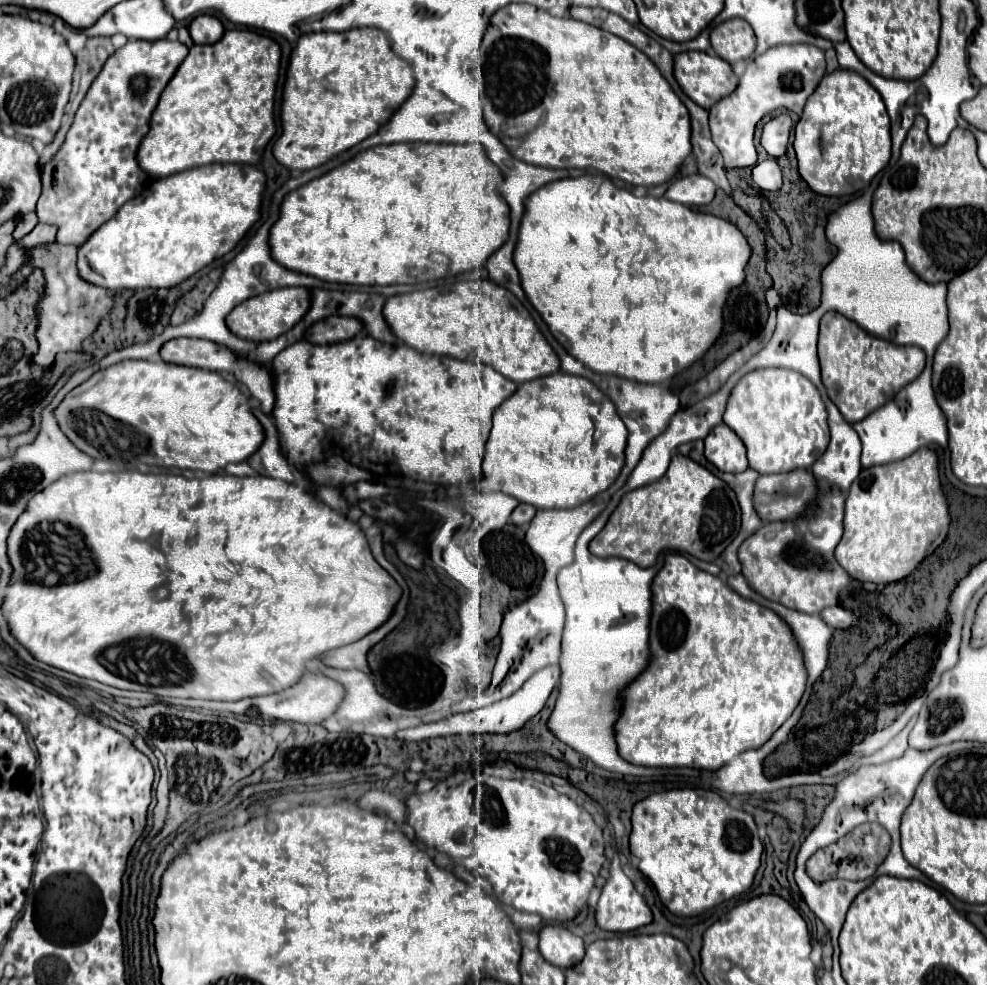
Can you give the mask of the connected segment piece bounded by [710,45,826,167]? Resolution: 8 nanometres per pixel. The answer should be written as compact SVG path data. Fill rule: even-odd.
M776 45L752 59L740 77L738 89L710 109L710 129L716 147L722 151L726 167L754 167L754 127L770 111L788 109L802 113L810 93L814 93L822 75L826 73L824 51L814 45ZM824 63L824 71L822 71Z

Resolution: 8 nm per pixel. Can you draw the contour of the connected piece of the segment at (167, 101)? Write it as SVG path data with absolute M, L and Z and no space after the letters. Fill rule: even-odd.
M248 29L224 31L222 39L212 45L192 45L188 57L166 85L152 115L150 133L140 143L140 167L158 179L210 163L258 163L266 145L276 135L274 103L280 57L280 45L274 39Z

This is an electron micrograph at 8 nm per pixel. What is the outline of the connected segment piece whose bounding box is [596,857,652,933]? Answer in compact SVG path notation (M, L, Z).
M618 857L612 861L610 879L600 895L596 923L600 929L612 933L626 933L652 923L650 907L634 889L634 883L624 875Z

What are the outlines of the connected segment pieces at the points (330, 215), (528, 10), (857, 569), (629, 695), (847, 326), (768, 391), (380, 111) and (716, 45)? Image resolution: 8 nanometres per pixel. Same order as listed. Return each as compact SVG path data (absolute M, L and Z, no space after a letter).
M394 143L394 145L378 145L374 149L366 149L358 153L348 163L332 169L330 173L302 185L296 191L290 191L280 207L280 217L270 229L270 247L272 257L284 265L286 269L294 269L298 273L306 273L332 283L348 283L348 285L392 285L392 283L426 283L436 281L448 275L458 275L470 269L478 269L486 265L488 257L500 249L508 241L510 231L510 207L502 195L504 175L502 171L488 159L484 147L480 143L466 145L450 145L450 143Z
M506 5L502 11L490 19L490 27L484 35L482 43L482 73L484 73L484 93L482 93L482 103L484 103L484 117L488 123L488 129L508 147L508 151L532 165L540 167L550 167L550 169L596 169L612 179L620 179L630 185L642 185L642 187L652 187L652 185L662 185L668 183L684 163L684 159L692 153L692 127L690 127L690 115L686 105L680 101L680 97L672 91L670 83L662 77L658 67L638 49L634 49L630 43L626 43L622 37L602 31L594 25L576 21L572 17L554 17L542 9L536 9L532 5Z
M924 447L902 461L862 469L846 497L844 537L836 547L836 559L858 581L894 583L908 577L934 551L934 541L948 523L938 457Z
M678 553L666 555L664 567L658 571L658 575L652 583L652 599L654 599L652 619L650 619L652 663L624 691L624 709L616 723L616 743L618 743L620 755L626 761L630 761L634 765L644 765L644 767L694 767L694 769L714 771L714 769L720 769L722 765L726 765L738 753L762 747L766 743L766 739L770 739L782 727L782 723L794 713L794 709L798 707L798 703L804 695L804 689L806 689L808 673L804 667L804 655L796 643L796 637L794 637L790 625L782 617L778 617L778 613L774 613L772 609L766 609L766 607L738 595L720 577L698 569L684 555L678 555Z
M828 311L822 317L818 355L822 367L822 383L828 391L828 397L836 403L848 423L856 423L888 403L926 367L926 353L920 347L902 347L874 337L836 311Z
M756 369L732 389L724 423L744 441L750 467L764 475L810 469L830 441L826 417L820 391L810 379L790 369Z
M366 27L366 29L350 29L350 31L342 31L342 33L306 33L302 35L302 39L298 39L298 45L294 47L292 55L290 55L290 67L288 67L288 77L286 77L286 85L284 85L284 103L282 103L282 135L276 139L274 143L274 157L288 169L314 169L324 165L326 161L330 161L332 157L336 157L342 151L348 151L350 147L358 145L360 141L364 141L366 137L374 135L384 123L386 119L390 119L394 115L394 111L398 111L398 107L406 101L406 97L412 95L416 85L416 77L414 77L414 69L408 61L400 59L390 43L388 37L384 35L384 31L376 29L376 27Z
M728 19L712 29L712 49L728 63L748 59L756 49L754 29L742 19Z

